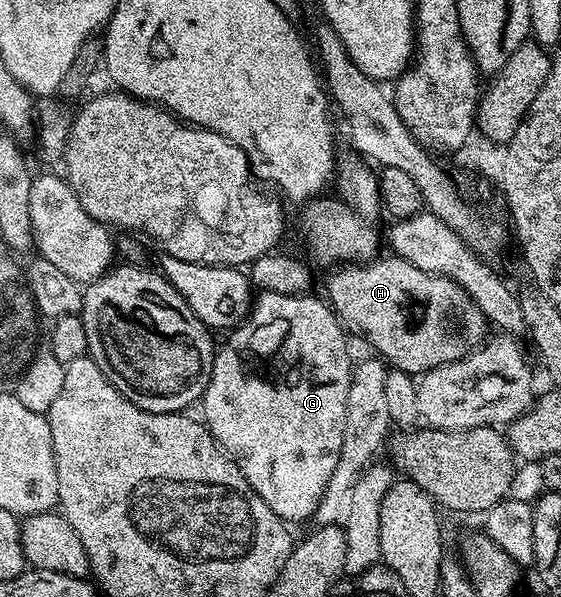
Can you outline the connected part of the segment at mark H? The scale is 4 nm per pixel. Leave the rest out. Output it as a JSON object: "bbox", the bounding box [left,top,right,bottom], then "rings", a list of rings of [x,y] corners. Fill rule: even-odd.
{"bbox":[325,256,489,375],"rings":[[[386,256],[336,268],[339,270],[327,277],[325,297],[338,315],[344,330],[348,334],[356,333],[357,336],[364,337],[390,368],[410,375],[422,375],[430,369],[436,369],[438,365],[459,361],[488,336],[489,318],[486,312],[478,309],[466,291],[453,283],[453,279],[421,271],[421,267],[413,267],[413,263],[400,257]]]}

